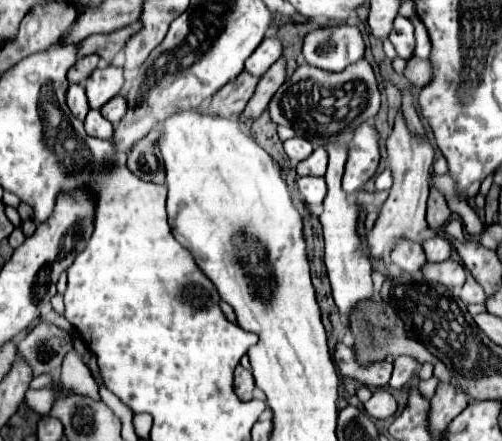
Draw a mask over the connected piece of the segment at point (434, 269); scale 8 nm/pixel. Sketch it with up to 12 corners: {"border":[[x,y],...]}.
{"border":[[452,259],[424,263],[422,275],[446,287],[462,287],[468,273]]}

